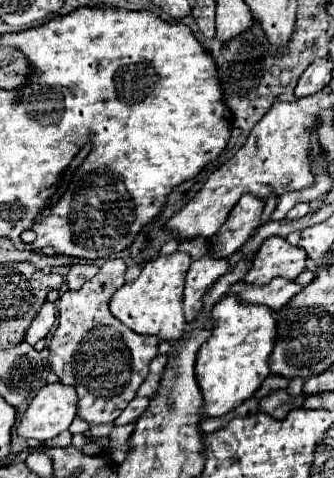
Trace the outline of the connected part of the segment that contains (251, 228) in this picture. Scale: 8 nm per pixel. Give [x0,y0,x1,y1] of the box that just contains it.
[211,194,265,258]

